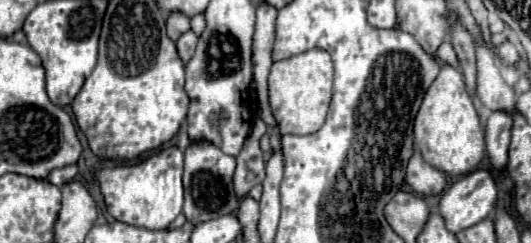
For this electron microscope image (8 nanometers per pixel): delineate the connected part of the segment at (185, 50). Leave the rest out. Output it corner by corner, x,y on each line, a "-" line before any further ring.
188,31
184,33
178,41
176,41
176,47
178,47
178,55
182,59
182,63
188,63
194,55
194,49
196,49
196,43
198,43
198,35
194,31

